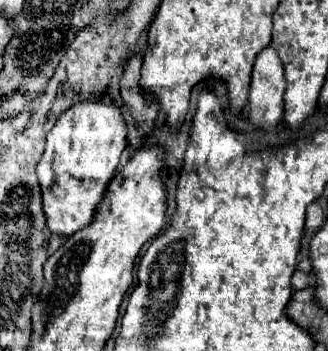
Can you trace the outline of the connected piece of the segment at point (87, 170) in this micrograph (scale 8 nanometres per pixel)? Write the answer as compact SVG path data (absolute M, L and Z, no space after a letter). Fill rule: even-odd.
M103 95L97 101L81 101L67 109L47 135L45 153L37 165L43 193L43 213L47 227L61 237L69 237L93 221L109 181L115 177L119 159L127 149L127 125L119 107Z

